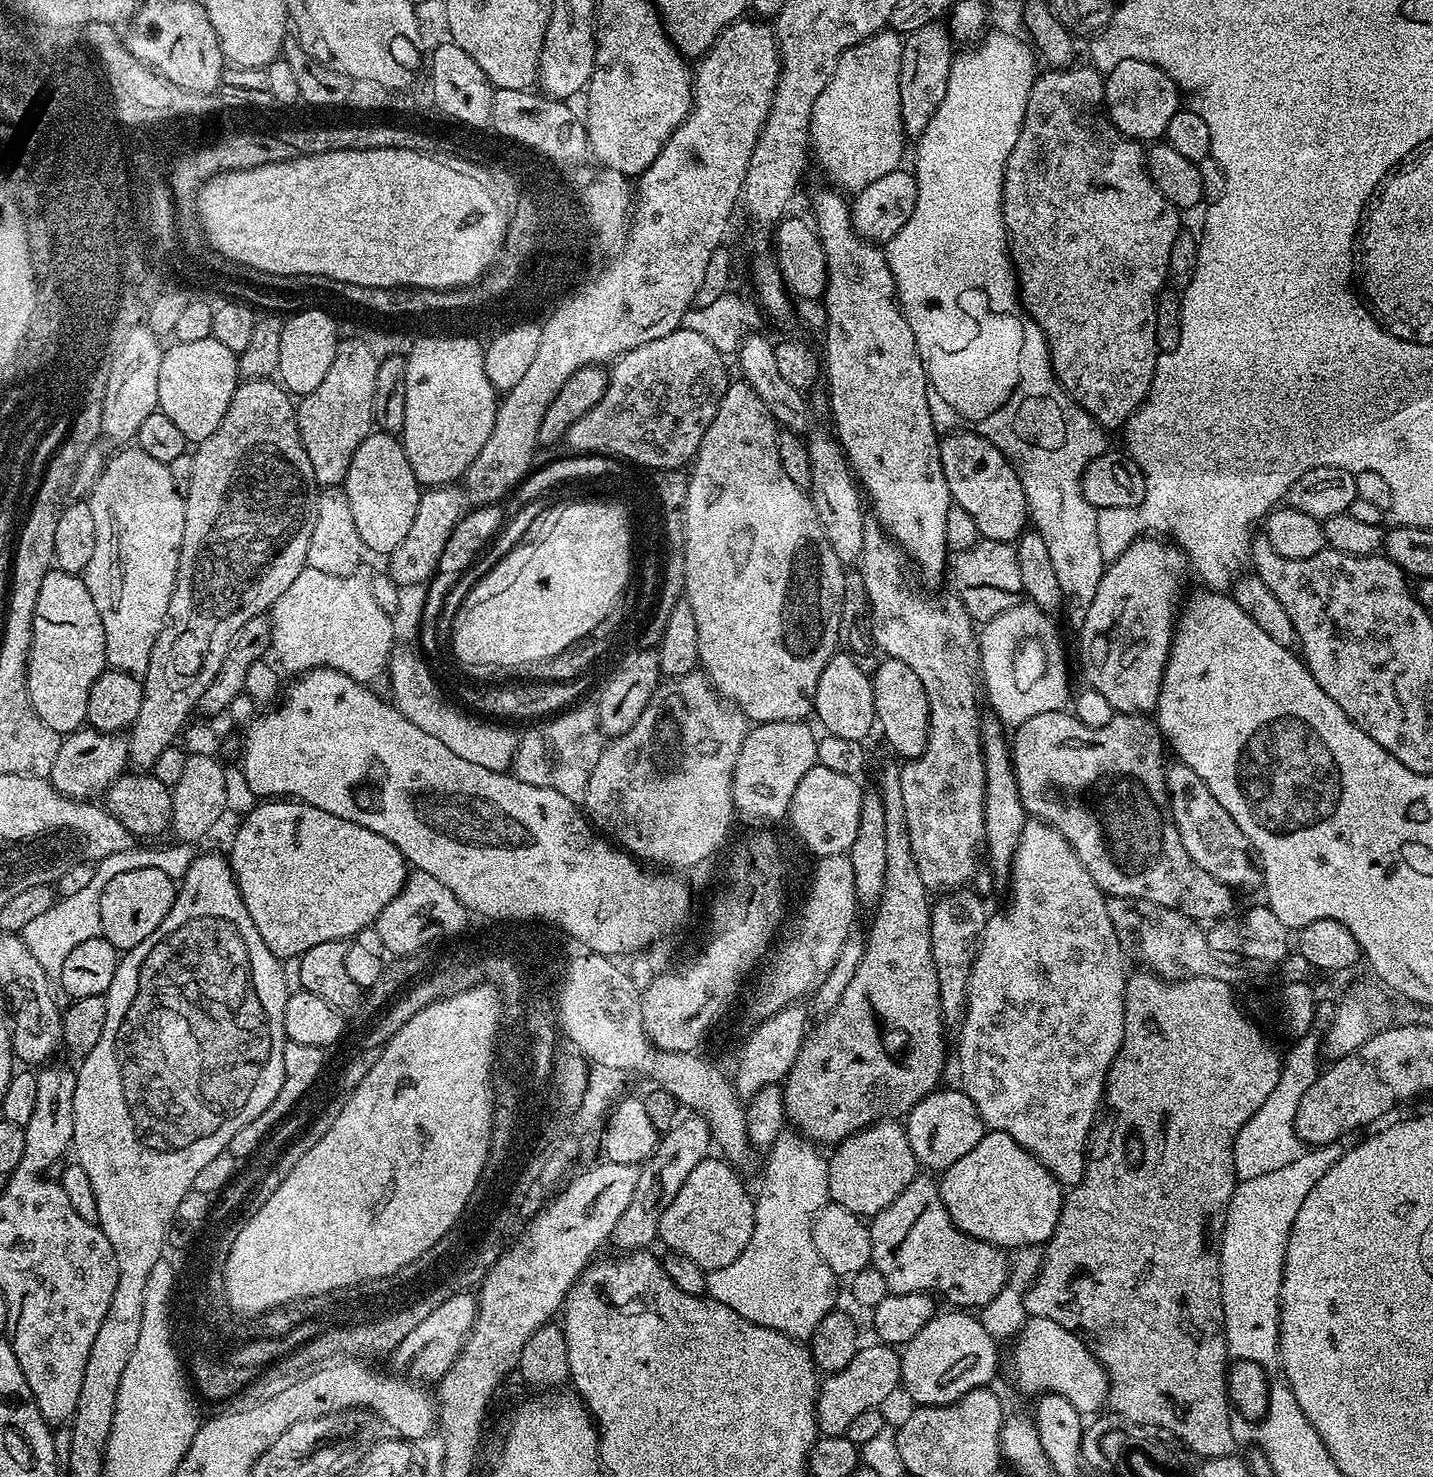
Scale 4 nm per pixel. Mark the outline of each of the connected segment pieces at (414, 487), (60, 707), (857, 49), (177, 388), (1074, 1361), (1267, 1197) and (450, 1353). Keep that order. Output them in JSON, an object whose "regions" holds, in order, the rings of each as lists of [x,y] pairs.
{"regions":[[[[373,430],[362,446],[354,450],[342,487],[346,498],[350,498],[350,511],[354,513],[365,549],[369,553],[391,554],[402,538],[410,534],[410,526],[414,526],[422,491],[422,485],[414,478],[414,470],[410,470],[403,443],[395,435]]],[[[53,570],[46,574],[46,578],[42,578],[42,587],[38,589],[38,606],[34,606],[34,634],[32,635],[32,649],[28,655],[28,696],[32,700],[32,705],[36,713],[42,718],[42,722],[46,722],[46,726],[50,726],[50,730],[61,734],[75,732],[81,727],[88,718],[88,699],[90,698],[90,686],[94,686],[94,682],[106,671],[108,659],[106,658],[106,638],[102,630],[102,618],[98,618],[98,609],[94,607],[94,598],[90,598],[90,590],[86,590],[83,579],[69,572]]],[[[885,30],[876,32],[853,48],[848,48],[836,59],[836,69],[826,90],[822,90],[822,94],[818,94],[818,102],[814,102],[810,148],[815,162],[817,160],[820,163],[821,170],[837,184],[833,184],[837,189],[849,188],[850,193],[857,194],[878,178],[901,167],[900,159],[904,156],[906,143],[898,102],[898,74],[903,45],[901,33]]],[[[212,335],[202,338],[202,342],[182,342],[181,344],[172,342],[169,348],[165,350],[162,356],[162,366],[158,370],[159,411],[164,412],[166,418],[170,418],[170,422],[174,422],[174,426],[178,426],[178,430],[182,430],[182,434],[189,442],[205,440],[206,438],[210,438],[210,434],[214,434],[214,430],[218,430],[218,426],[222,422],[222,414],[226,414],[226,406],[230,406],[230,398],[234,398],[236,385],[240,379],[240,365],[238,363],[237,353],[231,352],[226,346],[222,346],[222,342],[218,342]]],[[[1028,1316],[1012,1346],[1012,1380],[1018,1391],[1031,1398],[1045,1392],[1062,1394],[1082,1414],[1096,1412],[1107,1405],[1108,1373],[1079,1335],[1066,1326],[1058,1326],[1058,1322],[1045,1316]]],[[[1343,1143],[1321,1144],[1309,1147],[1297,1161],[1282,1166],[1279,1170],[1270,1170],[1270,1174],[1258,1174],[1258,1178],[1239,1181],[1230,1198],[1226,1214],[1224,1232],[1220,1236],[1220,1289],[1224,1307],[1224,1337],[1228,1343],[1228,1354],[1235,1360],[1255,1360],[1267,1365],[1267,1360],[1275,1361],[1280,1346],[1280,1287],[1284,1277],[1284,1259],[1286,1246],[1294,1218],[1306,1194],[1318,1186],[1318,1178],[1342,1158],[1346,1148]]],[[[456,1290],[441,1305],[435,1307],[414,1330],[411,1330],[402,1342],[398,1342],[396,1348],[390,1353],[391,1371],[403,1374],[413,1382],[439,1381],[440,1377],[446,1374],[446,1370],[450,1370],[450,1366],[458,1358],[458,1354],[474,1326],[475,1317],[476,1296],[473,1293]]]]}

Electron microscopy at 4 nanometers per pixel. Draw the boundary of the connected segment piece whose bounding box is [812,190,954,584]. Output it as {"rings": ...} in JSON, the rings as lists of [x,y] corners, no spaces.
{"rings":[[[831,191],[818,193],[812,208],[816,211],[815,232],[821,242],[822,250],[825,251],[825,266],[828,270],[828,284],[825,286],[822,297],[828,315],[828,324],[822,329],[822,336],[824,336],[824,360],[828,363],[829,393],[827,392],[827,395],[830,397],[830,408],[832,404],[832,420],[836,423],[834,435],[840,441],[840,447],[844,449],[849,468],[852,469],[860,488],[863,489],[870,501],[871,511],[872,508],[876,511],[875,523],[879,524],[896,541],[896,545],[902,549],[905,557],[913,565],[916,563],[920,567],[921,578],[928,584],[936,584],[939,580],[945,579],[946,565],[950,559],[946,546],[946,514],[954,505],[950,490],[946,486],[946,474],[942,474],[941,437],[931,420],[930,406],[927,402],[926,370],[923,368],[922,358],[918,354],[918,342],[914,342],[914,330],[910,330],[910,322],[906,322],[904,313],[900,310],[900,301],[896,299],[896,283],[892,277],[888,260],[884,256],[884,248],[879,243],[865,240],[852,228],[849,201],[847,199],[844,201],[840,197],[843,195],[839,191]]]}

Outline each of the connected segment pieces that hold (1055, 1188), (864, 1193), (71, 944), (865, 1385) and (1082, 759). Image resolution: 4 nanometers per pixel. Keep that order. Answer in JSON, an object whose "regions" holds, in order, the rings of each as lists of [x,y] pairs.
{"regions":[[[[985,1131],[984,1136],[970,1150],[970,1154],[962,1154],[954,1166],[943,1169],[939,1177],[940,1197],[958,1230],[968,1236],[995,1244],[1001,1250],[1015,1250],[1047,1245],[1054,1234],[1056,1223],[1060,1217],[1060,1208],[1064,1204],[1065,1193],[1056,1176],[1038,1158],[1034,1158],[1010,1134],[1005,1132]]],[[[889,1118],[861,1132],[847,1136],[831,1149],[828,1162],[828,1194],[831,1203],[844,1207],[861,1218],[877,1216],[918,1175],[914,1150],[910,1150],[908,1130],[903,1123]]],[[[133,846],[126,850],[118,850],[118,854],[110,854],[106,858],[96,861],[94,865],[94,878],[83,887],[78,894],[69,897],[60,896],[56,903],[41,914],[39,918],[33,918],[30,923],[18,933],[26,942],[30,954],[46,970],[46,978],[58,982],[62,978],[62,965],[66,963],[66,957],[81,942],[100,935],[100,899],[102,890],[106,890],[106,882],[113,880],[118,874],[126,874],[126,870],[146,870],[157,868],[166,873],[173,873],[174,862],[178,861],[180,854],[176,850],[162,850],[160,848],[139,848]]],[[[872,1342],[869,1348],[861,1347],[854,1358],[850,1358],[850,1366],[846,1366],[846,1370],[825,1375],[819,1381],[816,1394],[817,1429],[825,1436],[845,1435],[850,1422],[854,1422],[858,1414],[880,1408],[883,1400],[900,1387],[900,1352],[879,1342]]],[[[1061,710],[1058,712],[1047,712],[1046,714],[1037,714],[1035,718],[1026,718],[1026,722],[1015,725],[1014,731],[1016,733],[1011,733],[1010,736],[1010,747],[1012,750],[1012,765],[1014,766],[1014,774],[1016,775],[1016,781],[1018,782],[1018,794],[1022,798],[1022,806],[1024,807],[1025,813],[1029,817],[1035,818],[1037,820],[1044,820],[1047,824],[1054,825],[1060,833],[1066,838],[1066,842],[1070,842],[1070,846],[1074,850],[1074,854],[1078,854],[1078,858],[1082,862],[1082,866],[1090,874],[1090,878],[1094,878],[1094,882],[1100,888],[1100,891],[1107,894],[1109,897],[1124,897],[1126,899],[1144,899],[1146,902],[1156,903],[1158,906],[1166,906],[1171,910],[1180,911],[1182,914],[1189,916],[1190,919],[1197,922],[1205,922],[1204,920],[1212,920],[1211,922],[1219,922],[1229,915],[1228,912],[1232,908],[1232,896],[1234,896],[1233,889],[1227,888],[1222,882],[1218,882],[1218,878],[1214,878],[1210,874],[1206,874],[1206,870],[1202,870],[1202,866],[1198,866],[1190,858],[1190,854],[1186,854],[1186,846],[1182,846],[1182,838],[1178,838],[1178,830],[1172,824],[1169,813],[1165,811],[1156,799],[1161,799],[1162,792],[1158,787],[1158,772],[1156,776],[1156,767],[1160,764],[1160,744],[1162,748],[1162,740],[1160,737],[1160,728],[1155,722],[1155,719],[1149,718],[1144,714],[1118,714],[1110,722],[1106,722],[1106,726],[1101,728],[1095,728],[1094,726],[1086,726],[1078,717],[1075,716],[1071,711]]]]}

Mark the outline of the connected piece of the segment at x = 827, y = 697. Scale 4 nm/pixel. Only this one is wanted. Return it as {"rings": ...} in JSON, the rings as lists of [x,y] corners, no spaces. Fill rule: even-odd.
{"rings":[[[837,654],[826,662],[826,670],[822,670],[818,678],[814,716],[824,723],[823,731],[827,735],[867,741],[868,731],[876,724],[872,682],[870,676],[855,665],[852,655]]]}

